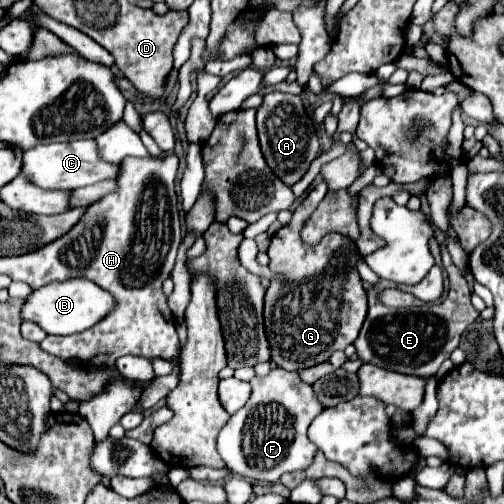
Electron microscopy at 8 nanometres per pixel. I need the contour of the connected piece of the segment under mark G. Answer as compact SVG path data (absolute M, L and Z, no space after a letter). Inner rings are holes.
M326 181L314 185L306 199L302 199L292 213L290 223L276 233L276 239L272 239L268 247L270 269L274 273L282 273L288 283L270 283L264 303L264 325L272 349L272 361L288 371L300 371L318 365L334 351L346 349L346 345L356 341L368 313L366 291L356 269L358 253L350 245L350 237L342 233L330 233L324 235L316 247L304 245L298 237L302 223L316 209L326 191ZM316 189L320 189L320 193L316 193Z

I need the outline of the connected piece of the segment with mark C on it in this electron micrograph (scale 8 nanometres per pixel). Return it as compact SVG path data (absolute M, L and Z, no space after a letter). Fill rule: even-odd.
M94 139L38 145L34 149L24 151L22 161L22 173L44 189L78 189L104 179L116 179L120 173L120 165L112 165L100 157Z

